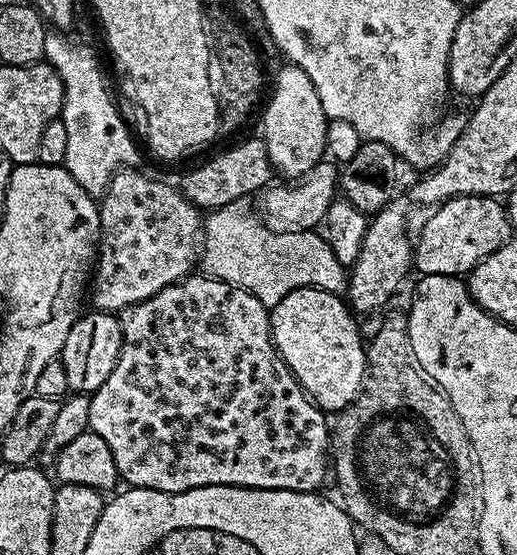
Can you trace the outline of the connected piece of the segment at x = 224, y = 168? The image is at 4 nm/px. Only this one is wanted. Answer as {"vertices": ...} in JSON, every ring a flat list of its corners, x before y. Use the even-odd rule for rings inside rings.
{"vertices":[[265,140,246,141,243,145,238,145,235,149,226,149,223,153,215,155,211,161,206,161,203,165,198,165,186,178,180,182,180,188,185,193,188,200,193,201,199,211,213,211,222,209,226,205,231,205,234,201,253,198,253,193,261,194,263,190,271,184,270,173,272,166,268,159]]}

